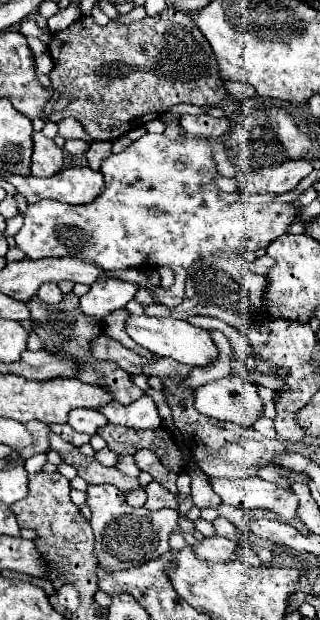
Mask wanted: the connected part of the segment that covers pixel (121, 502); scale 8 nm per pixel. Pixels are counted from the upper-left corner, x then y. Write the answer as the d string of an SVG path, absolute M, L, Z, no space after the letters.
M112 484L88 486L86 496L88 496L86 504L92 510L90 524L96 538L94 556L98 558L98 566L104 568L106 572L118 572L156 560L162 554L170 552L168 538L172 534L182 534L178 526L180 516L176 510L149 511L144 507L133 508L124 500L124 494Z

